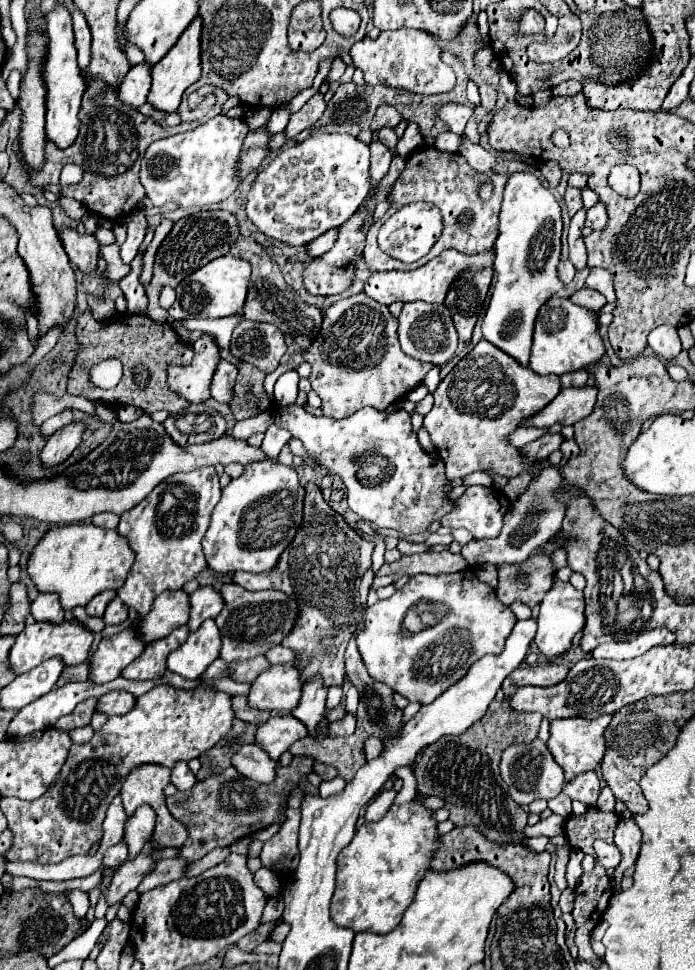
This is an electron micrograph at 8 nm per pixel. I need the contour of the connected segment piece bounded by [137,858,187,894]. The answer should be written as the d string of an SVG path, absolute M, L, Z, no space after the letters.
M179 858L159 860L155 864L155 868L141 880L141 884L137 886L137 892L143 894L143 892L149 892L161 884L169 884L173 880L179 880L179 878L183 878L185 868L187 868L187 862L179 860Z

